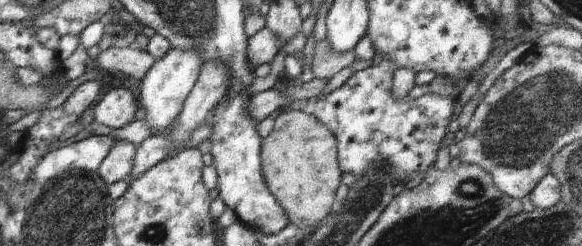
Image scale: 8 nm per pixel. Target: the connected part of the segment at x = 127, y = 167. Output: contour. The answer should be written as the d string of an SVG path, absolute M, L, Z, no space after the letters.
M120 141L107 154L96 171L105 183L113 185L117 181L126 181L133 171L136 148L132 142Z

